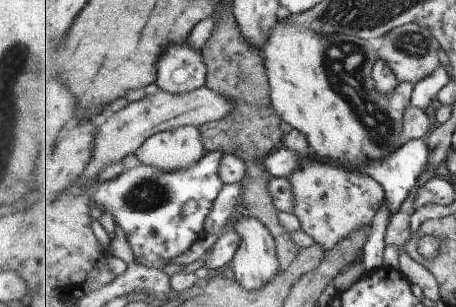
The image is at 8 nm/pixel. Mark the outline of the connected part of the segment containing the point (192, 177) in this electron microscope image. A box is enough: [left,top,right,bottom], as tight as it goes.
[93,150,229,268]

